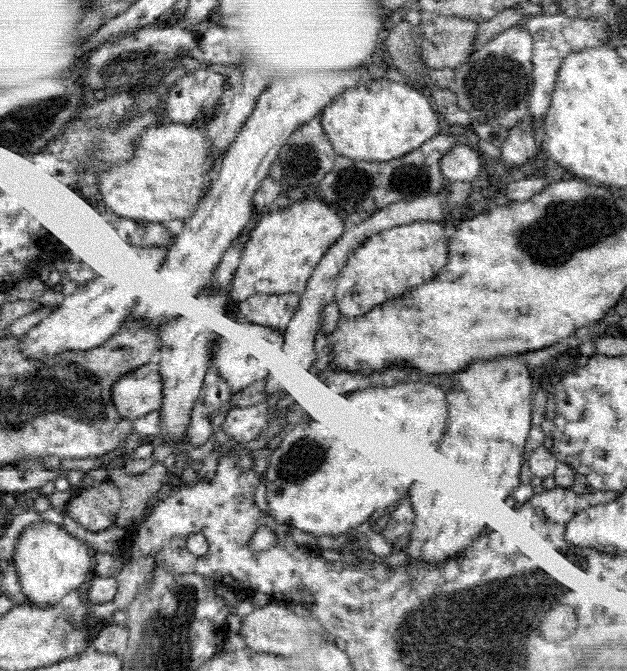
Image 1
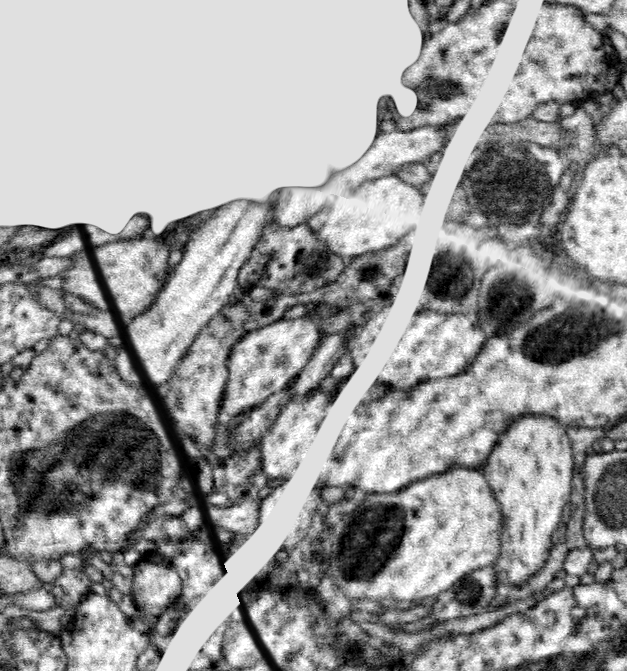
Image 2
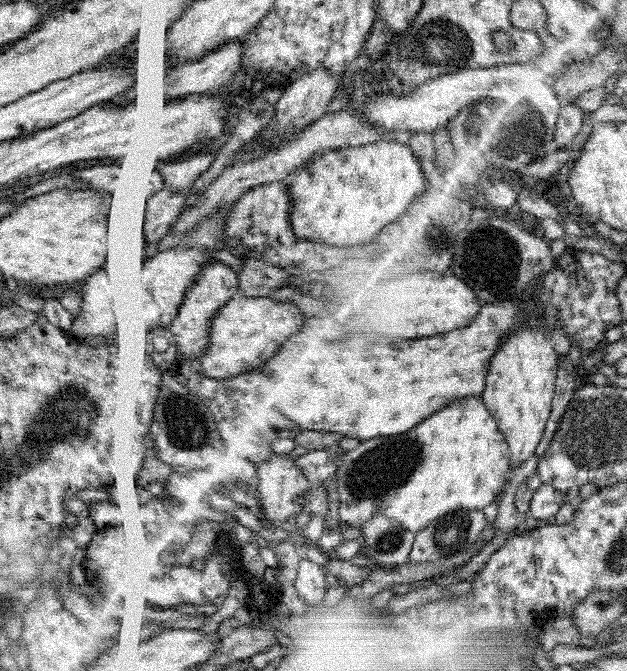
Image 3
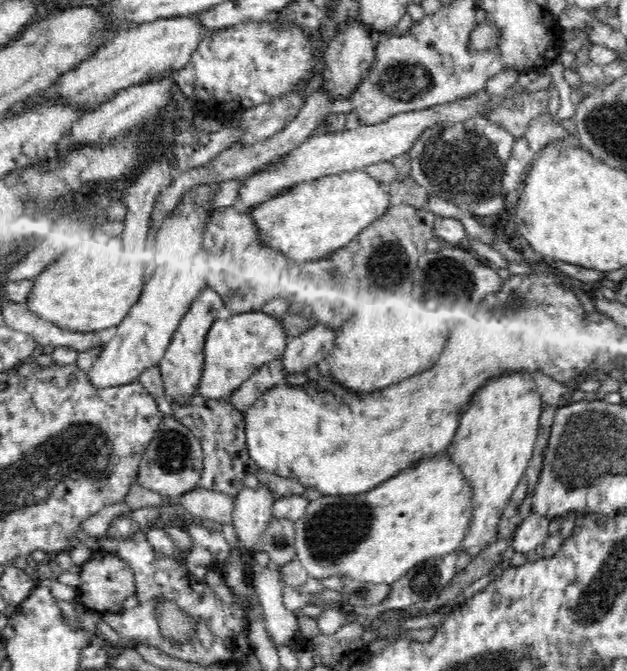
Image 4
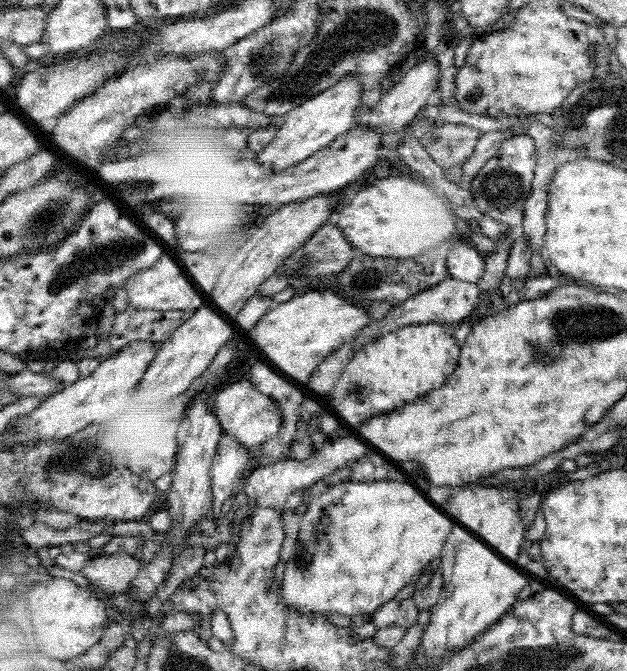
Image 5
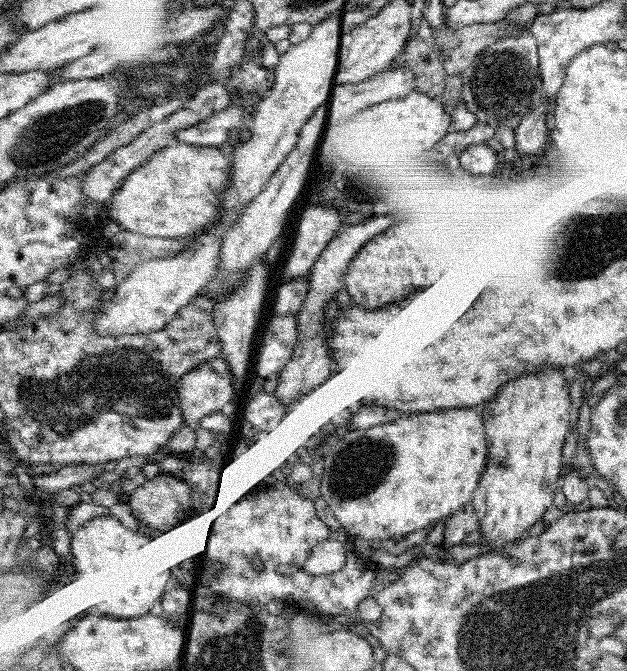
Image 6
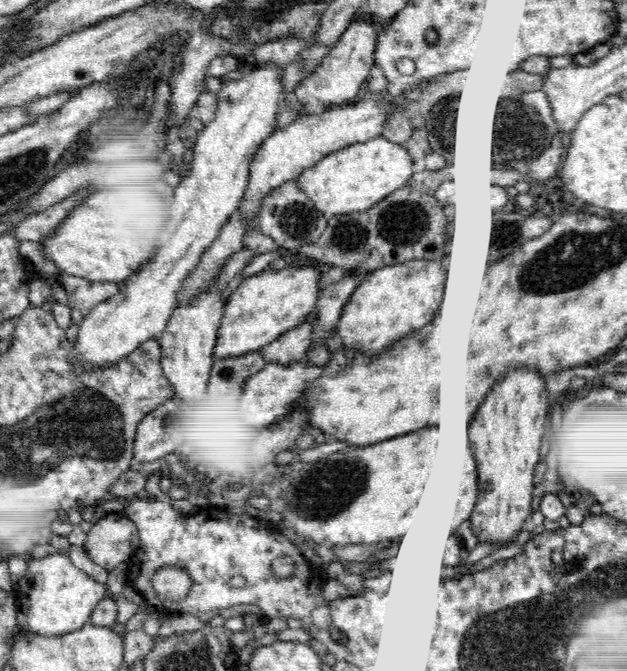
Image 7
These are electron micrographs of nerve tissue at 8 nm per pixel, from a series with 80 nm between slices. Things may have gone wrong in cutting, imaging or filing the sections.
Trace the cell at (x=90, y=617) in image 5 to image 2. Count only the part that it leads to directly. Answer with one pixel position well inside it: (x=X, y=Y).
(x=103, y=648)

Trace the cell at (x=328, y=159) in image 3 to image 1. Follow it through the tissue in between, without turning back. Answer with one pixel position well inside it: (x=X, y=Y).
(x=384, y=120)

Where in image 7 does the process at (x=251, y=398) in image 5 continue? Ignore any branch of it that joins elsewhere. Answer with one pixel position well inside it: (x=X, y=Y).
(x=575, y=291)

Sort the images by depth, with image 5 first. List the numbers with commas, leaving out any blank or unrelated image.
5, 1, 6, 7, 2, 4, 3

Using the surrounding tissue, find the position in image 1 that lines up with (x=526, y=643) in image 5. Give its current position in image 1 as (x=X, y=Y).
(x=504, y=574)

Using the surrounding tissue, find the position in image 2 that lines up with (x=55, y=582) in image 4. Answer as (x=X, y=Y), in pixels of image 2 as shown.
(x=108, y=587)

